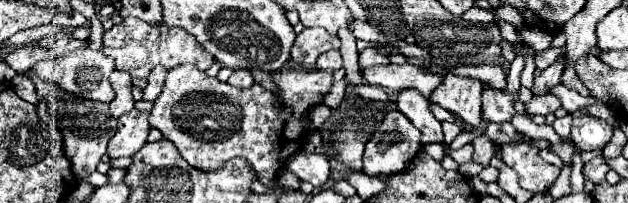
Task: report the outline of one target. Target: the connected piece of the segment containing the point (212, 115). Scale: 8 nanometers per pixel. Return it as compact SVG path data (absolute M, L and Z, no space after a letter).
M194 64L176 66L168 70L162 94L154 100L154 106L148 118L150 126L158 128L164 134L164 138L174 142L174 146L180 150L184 160L198 170L216 170L232 158L244 158L250 162L252 170L256 172L262 184L278 186L276 178L278 178L278 172L284 168L286 158L290 158L296 150L300 150L306 138L306 132L300 126L300 118L308 112L308 108L322 102L322 96L332 86L332 70L302 70L302 68L284 66L282 70L274 72L272 78L280 88L278 98L270 90L262 88L260 84L254 84L252 88L242 90L242 88L230 86L228 82L220 82L218 78L210 78L206 72L200 72Z

